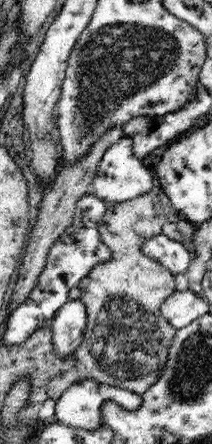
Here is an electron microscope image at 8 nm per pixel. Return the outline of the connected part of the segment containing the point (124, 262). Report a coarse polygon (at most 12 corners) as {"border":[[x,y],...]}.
{"border":[[156,194],[108,206],[113,252],[78,284],[87,324],[57,400],[93,379],[142,395],[177,330],[175,277],[141,248],[167,224]]}

